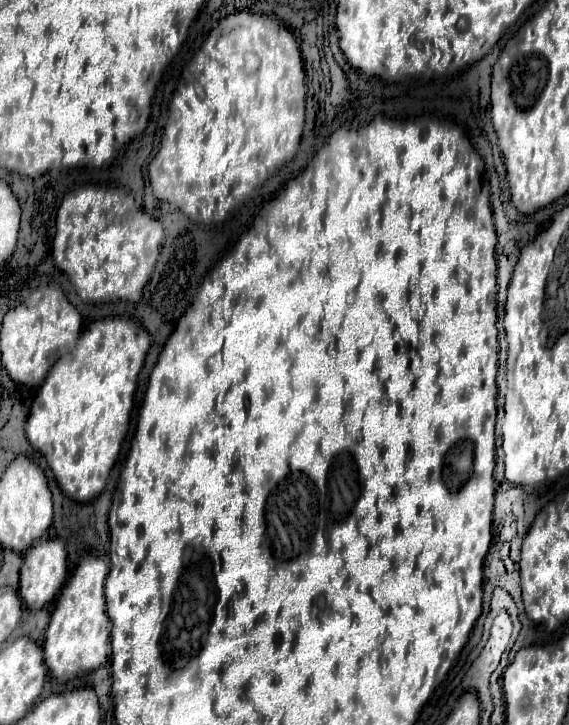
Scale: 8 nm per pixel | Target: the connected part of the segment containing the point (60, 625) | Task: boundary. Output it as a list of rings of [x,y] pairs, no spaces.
[[[82,554],[76,570],[72,570],[66,586],[60,590],[50,624],[44,638],[44,662],[60,682],[74,678],[82,672],[92,672],[106,664],[110,650],[110,630],[112,622],[104,606],[104,580],[108,574],[108,564],[94,554]]]

